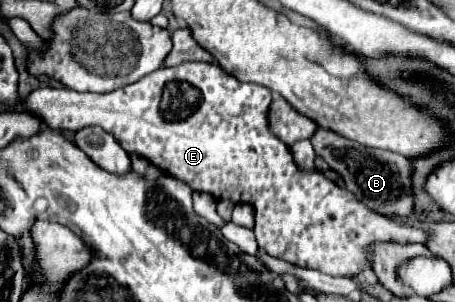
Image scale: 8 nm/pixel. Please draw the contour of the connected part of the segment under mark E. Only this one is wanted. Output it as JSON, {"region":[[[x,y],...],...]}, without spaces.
{"region":[[[192,61],[192,63],[182,63],[178,67],[162,67],[160,71],[154,71],[152,75],[146,75],[144,79],[140,79],[140,81],[136,81],[132,85],[126,85],[122,89],[110,91],[110,93],[78,93],[78,91],[72,91],[68,87],[62,87],[62,89],[50,89],[50,87],[36,89],[36,91],[32,91],[32,95],[26,101],[22,101],[22,107],[26,111],[38,115],[42,119],[42,123],[48,125],[50,129],[80,131],[84,127],[98,125],[104,131],[108,131],[118,141],[118,145],[122,149],[126,149],[126,153],[136,153],[136,155],[144,157],[152,165],[160,167],[164,173],[168,173],[168,175],[184,181],[186,185],[190,185],[194,191],[206,191],[206,193],[214,195],[216,199],[232,199],[234,203],[250,203],[255,211],[253,231],[256,241],[258,241],[258,247],[264,249],[266,253],[270,253],[272,257],[280,257],[280,259],[284,259],[288,263],[294,263],[294,265],[300,265],[300,267],[308,267],[308,269],[318,269],[318,271],[334,275],[334,277],[352,277],[352,275],[360,275],[362,267],[368,265],[368,261],[366,261],[366,247],[370,243],[374,243],[374,241],[398,241],[398,243],[416,241],[416,243],[424,243],[424,233],[422,231],[416,231],[412,227],[400,227],[392,219],[388,219],[384,215],[378,215],[376,211],[372,211],[364,203],[360,203],[350,191],[346,191],[346,189],[338,187],[336,183],[332,183],[330,179],[326,179],[320,171],[302,171],[300,167],[296,167],[294,161],[292,161],[290,149],[268,131],[266,113],[268,113],[270,101],[272,101],[272,93],[266,87],[260,87],[256,83],[242,83],[236,77],[232,77],[230,73],[226,73],[216,63],[194,63]]]}

